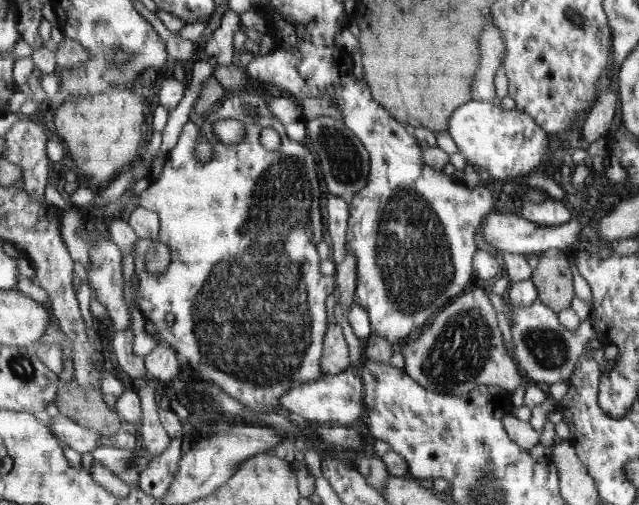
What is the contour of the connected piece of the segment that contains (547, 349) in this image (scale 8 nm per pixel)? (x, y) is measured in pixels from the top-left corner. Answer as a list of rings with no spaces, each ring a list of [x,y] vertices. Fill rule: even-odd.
[[[538,300],[530,306],[511,307],[512,346],[514,356],[520,369],[528,376],[531,383],[566,382],[574,374],[575,366],[579,363],[581,354],[586,350],[590,338],[595,338],[595,326],[587,318],[581,321],[581,327],[573,333],[559,323],[555,309],[547,307],[543,301]]]

